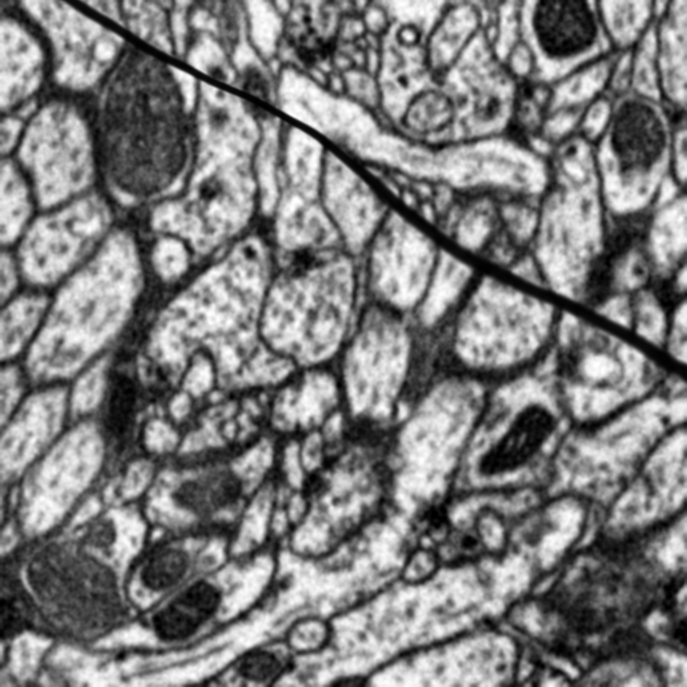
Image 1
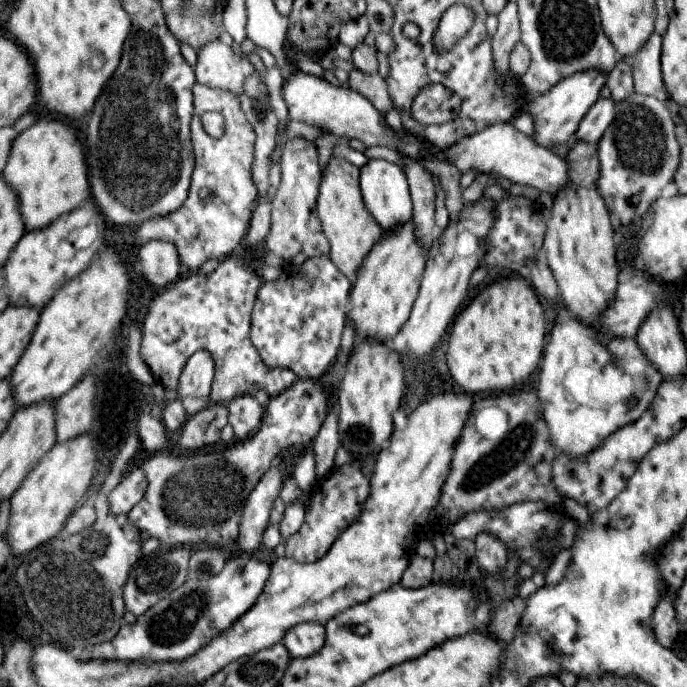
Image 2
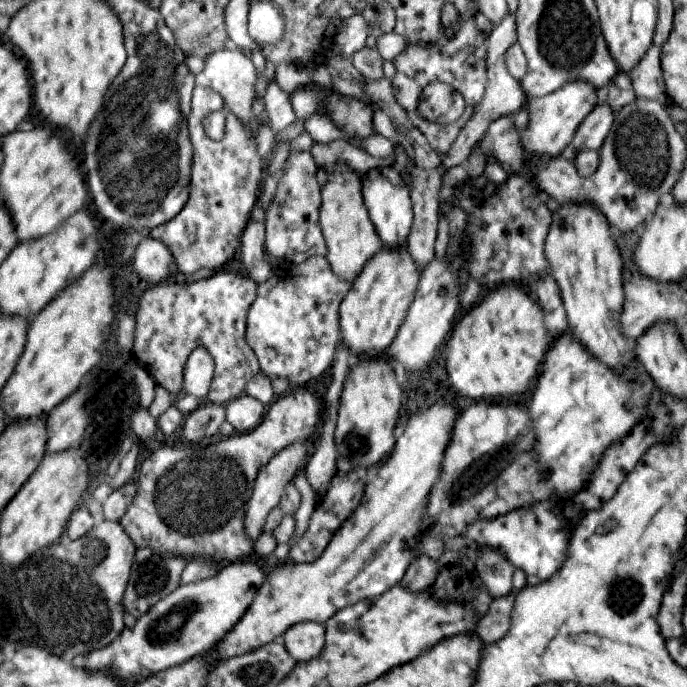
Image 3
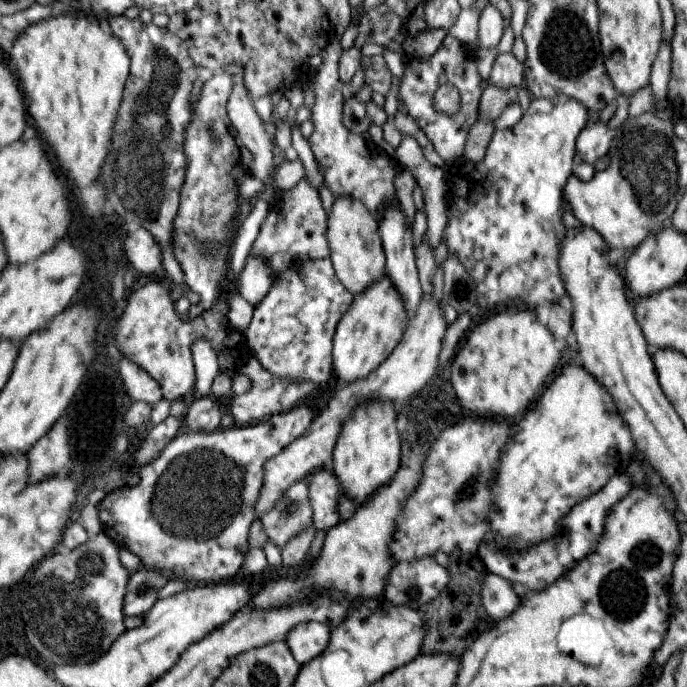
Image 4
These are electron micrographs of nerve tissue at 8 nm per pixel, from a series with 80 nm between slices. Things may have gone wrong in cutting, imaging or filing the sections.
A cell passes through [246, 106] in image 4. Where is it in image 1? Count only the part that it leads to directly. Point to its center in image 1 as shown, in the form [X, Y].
[211, 67]

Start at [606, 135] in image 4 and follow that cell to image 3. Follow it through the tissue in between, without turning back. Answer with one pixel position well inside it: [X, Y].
[589, 136]

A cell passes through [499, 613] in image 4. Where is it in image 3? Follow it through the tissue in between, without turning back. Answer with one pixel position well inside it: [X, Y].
[495, 572]

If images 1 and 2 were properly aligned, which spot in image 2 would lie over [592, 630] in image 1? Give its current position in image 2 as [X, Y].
[589, 636]

